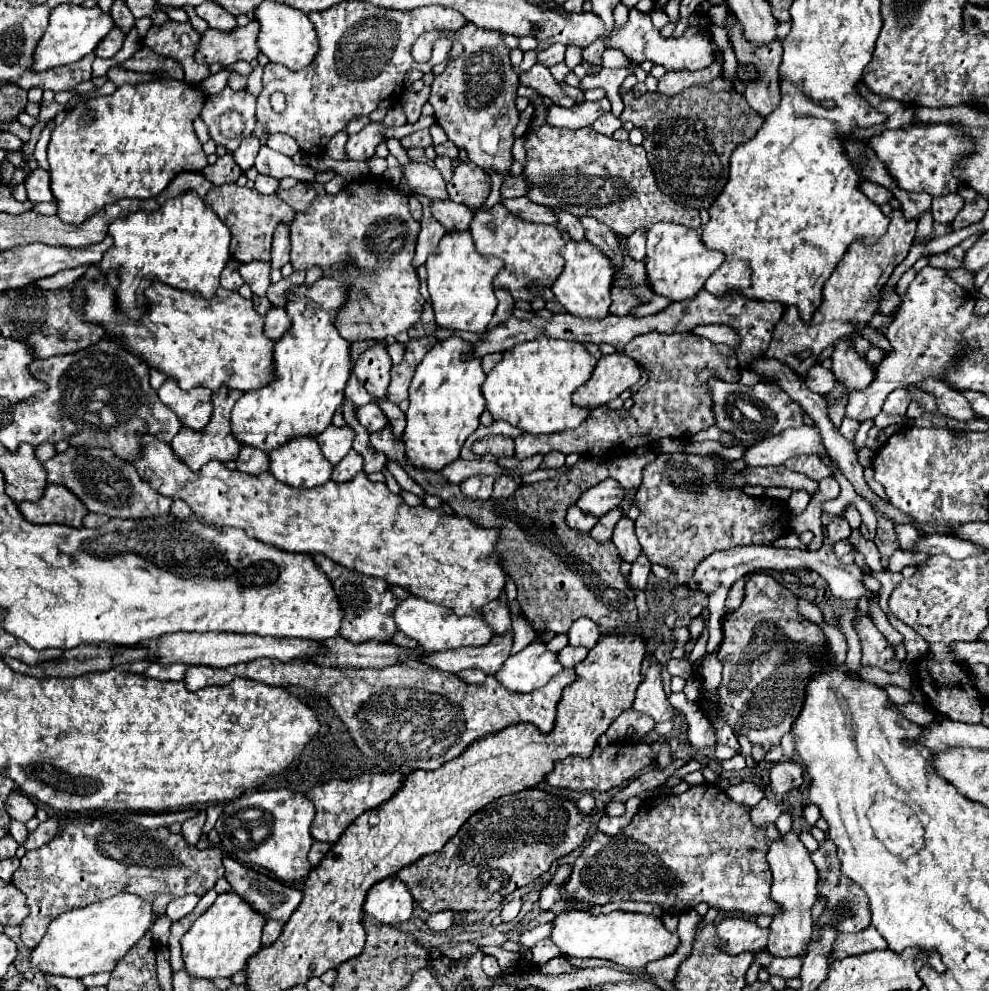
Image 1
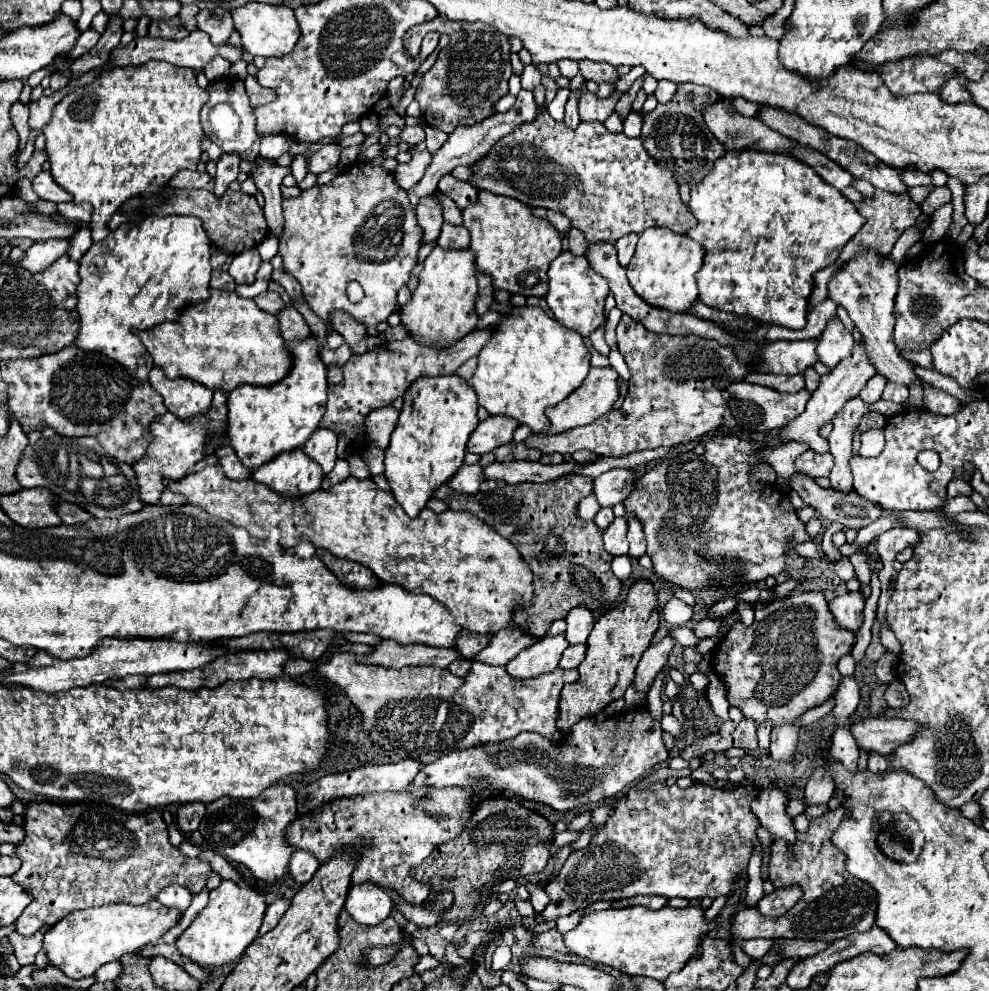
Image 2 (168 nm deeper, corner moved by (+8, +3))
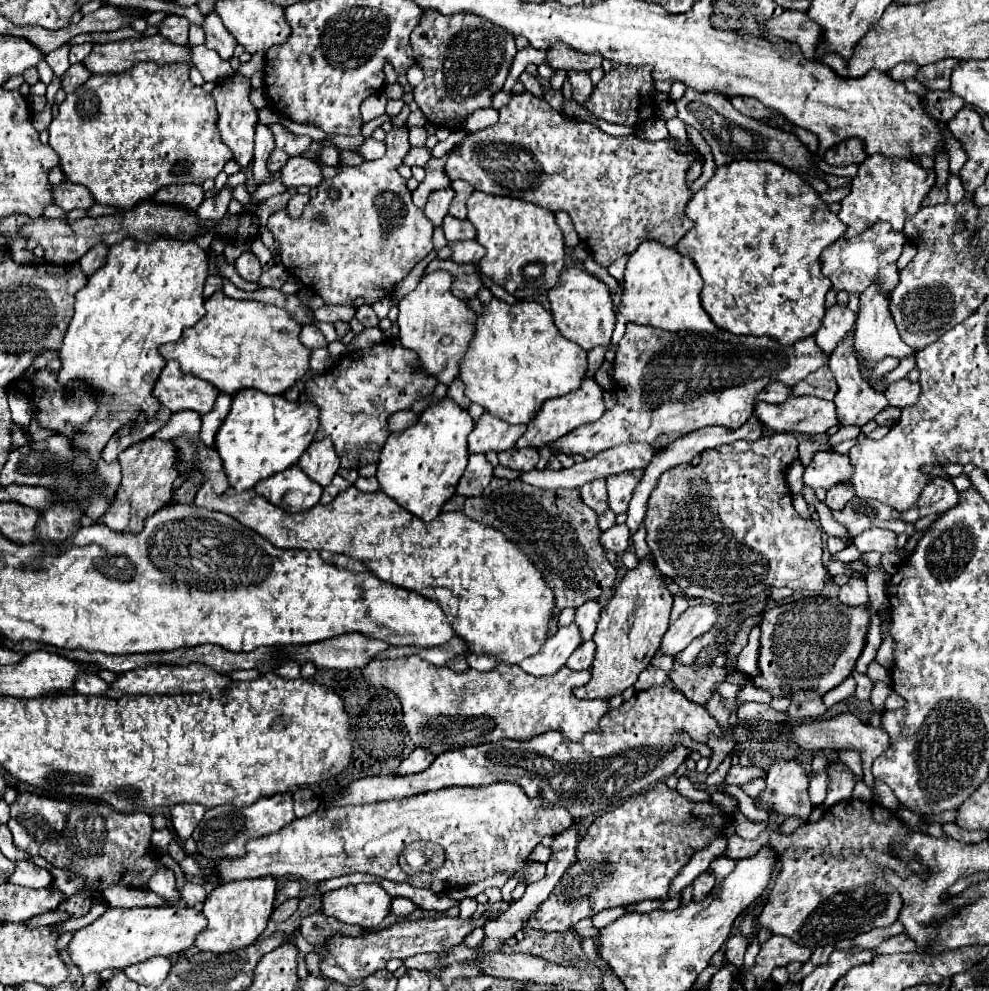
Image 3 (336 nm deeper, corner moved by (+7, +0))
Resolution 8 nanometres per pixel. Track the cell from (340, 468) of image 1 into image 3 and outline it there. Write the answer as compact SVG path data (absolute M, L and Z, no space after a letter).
M334 475L334 479L332 479L332 483L328 485L328 487L324 487L324 493L322 493L322 499L320 499L320 503L324 503L324 505L328 505L338 493L342 493L344 489L348 489L350 487L350 483L346 481L346 479L342 479L340 475Z

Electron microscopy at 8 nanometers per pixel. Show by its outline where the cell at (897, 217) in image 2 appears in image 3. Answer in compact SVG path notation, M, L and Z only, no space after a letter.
M886 155L866 157L858 167L858 175L852 179L850 193L840 203L842 209L838 217L842 223L848 225L844 237L852 239L880 221L890 223L892 229L900 233L904 229L906 219L916 215L916 211L920 209L922 199L934 185L934 179L936 179L934 171L922 169L912 159L888 159Z

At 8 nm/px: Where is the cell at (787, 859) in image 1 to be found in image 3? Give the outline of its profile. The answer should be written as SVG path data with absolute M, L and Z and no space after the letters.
M776 761L766 775L766 789L754 803L770 805L770 811L776 815L808 821L812 811L808 799L808 775L796 761Z

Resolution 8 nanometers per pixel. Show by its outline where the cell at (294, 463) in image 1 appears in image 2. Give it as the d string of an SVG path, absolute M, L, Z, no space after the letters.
M297 448L295 452L279 454L271 464L263 464L263 468L255 470L251 478L269 486L283 498L301 498L321 488L323 470Z

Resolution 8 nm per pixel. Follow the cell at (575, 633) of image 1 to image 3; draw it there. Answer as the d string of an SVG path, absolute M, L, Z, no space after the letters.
M588 601L588 603L584 603L582 607L576 609L574 623L580 627L582 641L592 639L596 625L598 625L598 619L600 619L600 611L602 611L602 605L598 601Z

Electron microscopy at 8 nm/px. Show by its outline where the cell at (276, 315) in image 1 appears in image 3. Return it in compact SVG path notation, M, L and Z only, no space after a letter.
M312 323L302 325L298 337L300 337L300 343L304 343L304 347L308 347L308 349L316 349L316 347L326 347L328 345L326 339L324 339L324 335Z

